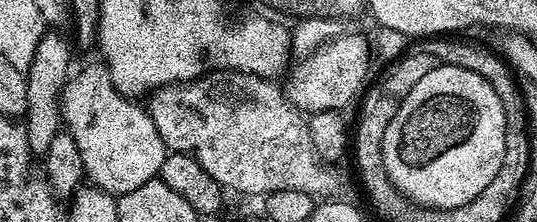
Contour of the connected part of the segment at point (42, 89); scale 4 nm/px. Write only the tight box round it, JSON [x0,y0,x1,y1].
[25,30,72,158]

